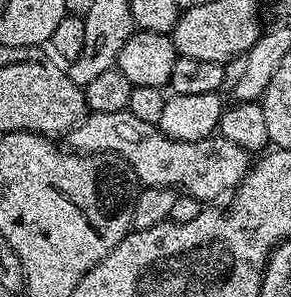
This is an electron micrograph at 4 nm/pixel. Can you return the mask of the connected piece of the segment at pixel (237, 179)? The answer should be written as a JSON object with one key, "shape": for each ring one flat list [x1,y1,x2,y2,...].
{"shape":[[127,111,89,113,67,133,67,139,68,148,78,153,116,153,132,165,133,174,142,186,176,189,203,203,216,202,213,201,216,197,224,198,240,185,251,168,250,154,219,135,198,141,176,141,157,126,135,119,135,115]]}

